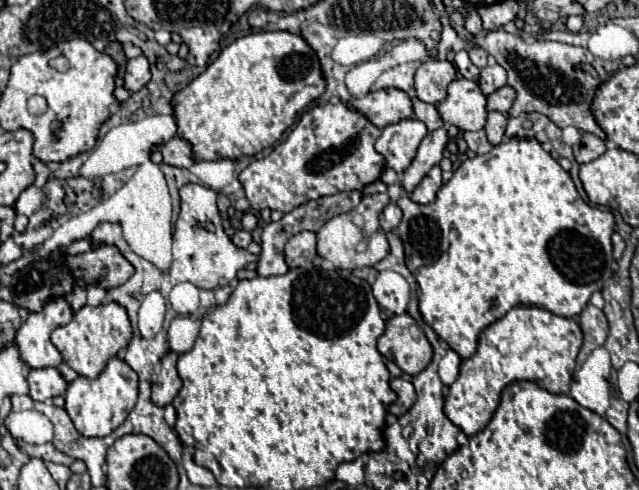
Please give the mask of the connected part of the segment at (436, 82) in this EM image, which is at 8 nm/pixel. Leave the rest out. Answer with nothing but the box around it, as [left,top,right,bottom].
[415,59,457,103]

